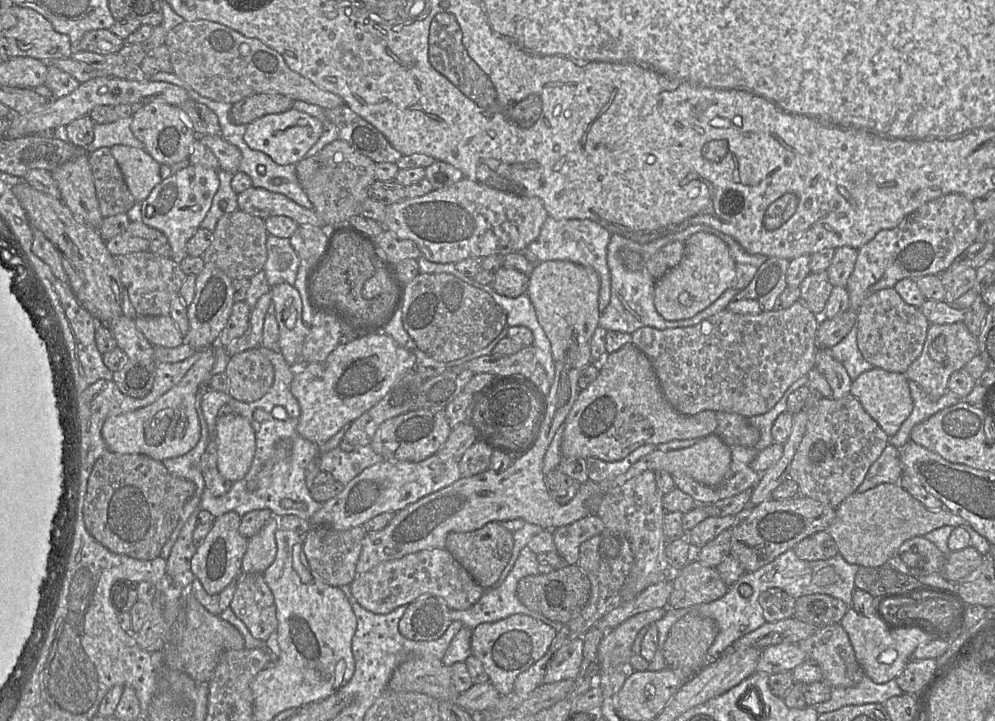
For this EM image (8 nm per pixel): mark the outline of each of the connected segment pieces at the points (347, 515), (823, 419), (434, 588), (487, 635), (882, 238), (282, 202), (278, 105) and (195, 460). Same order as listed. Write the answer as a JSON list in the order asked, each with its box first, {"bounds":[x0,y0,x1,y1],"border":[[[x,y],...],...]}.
[{"bounds":[309,452,461,530],"border":[[[437,452],[419,462],[385,460],[364,469],[354,477],[337,496],[323,503],[309,522],[311,527],[329,526],[337,530],[362,526],[382,513],[396,513],[422,497],[450,486],[461,477],[458,461],[442,460]]]},{"bounds":[789,393,890,509],"border":[[[850,393],[840,399],[819,398],[807,409],[807,415],[806,432],[791,462],[789,478],[798,484],[801,496],[836,509],[845,498],[856,492],[870,466],[889,444],[890,437]]]},{"bounds":[350,548,486,614],"border":[[[434,548],[376,565],[357,575],[350,584],[350,591],[365,609],[376,614],[388,614],[423,594],[441,598],[450,609],[465,610],[478,602],[486,590],[475,582],[447,549]]]},{"bounds":[471,614,557,695],"border":[[[514,614],[496,622],[482,623],[472,630],[471,654],[481,661],[488,682],[500,695],[508,695],[513,690],[516,677],[547,653],[557,633],[556,628],[541,620]]]},{"bounds":[846,193,979,312],"border":[[[950,193],[924,203],[896,227],[879,231],[873,239],[857,249],[854,269],[846,285],[849,309],[857,312],[871,294],[894,288],[904,278],[939,275],[975,242],[979,226],[973,201],[961,194]]]},{"bounds":[237,187,344,234],"border":[[[250,187],[238,193],[237,204],[238,209],[264,220],[272,216],[286,216],[298,225],[325,228],[327,234],[344,224],[342,222],[327,227],[314,209],[304,208],[283,194],[270,192],[264,188]]]},{"bounds":[230,94,294,124],"border":[[[254,94],[232,104],[230,120],[245,124],[265,116],[285,112],[293,107],[294,100],[282,94]]]},{"bounds":[160,384,212,560],"border":[[[207,384],[202,385],[200,386],[196,394],[195,408],[201,425],[201,437],[197,445],[182,456],[168,458],[161,461],[170,473],[176,475],[177,477],[190,480],[195,485],[194,495],[186,503],[177,527],[174,529],[171,536],[162,548],[160,556],[166,560],[170,556],[171,549],[176,542],[182,527],[184,526],[190,515],[193,513],[195,508],[200,505],[202,493],[206,488],[205,480],[201,471],[201,457],[206,450],[207,444],[209,442],[209,431],[204,414],[202,412],[202,408],[200,406],[200,400],[207,390],[212,389],[209,389],[209,387],[207,387]]]}]

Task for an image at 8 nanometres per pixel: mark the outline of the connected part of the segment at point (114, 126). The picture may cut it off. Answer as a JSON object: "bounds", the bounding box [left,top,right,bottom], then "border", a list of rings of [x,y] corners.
{"bounds":[85,117,145,154],"border":[[[131,117],[119,119],[112,123],[94,125],[94,139],[85,148],[88,154],[101,147],[111,148],[114,145],[130,146],[145,150],[145,145],[131,131]]]}

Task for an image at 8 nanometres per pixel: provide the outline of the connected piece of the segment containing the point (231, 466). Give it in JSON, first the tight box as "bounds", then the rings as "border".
{"bounds":[214,405,256,483],"border":[[[229,405],[220,408],[216,419],[214,439],[217,444],[217,468],[234,483],[245,477],[256,451],[256,436],[250,422],[233,413]]]}

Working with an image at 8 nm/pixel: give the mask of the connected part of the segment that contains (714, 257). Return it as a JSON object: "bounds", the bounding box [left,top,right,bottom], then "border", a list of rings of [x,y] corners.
{"bounds":[654,231,736,321],"border":[[[699,231],[685,241],[680,263],[655,281],[654,306],[668,321],[688,319],[706,309],[731,285],[736,275],[736,263],[728,245],[717,235]]]}

